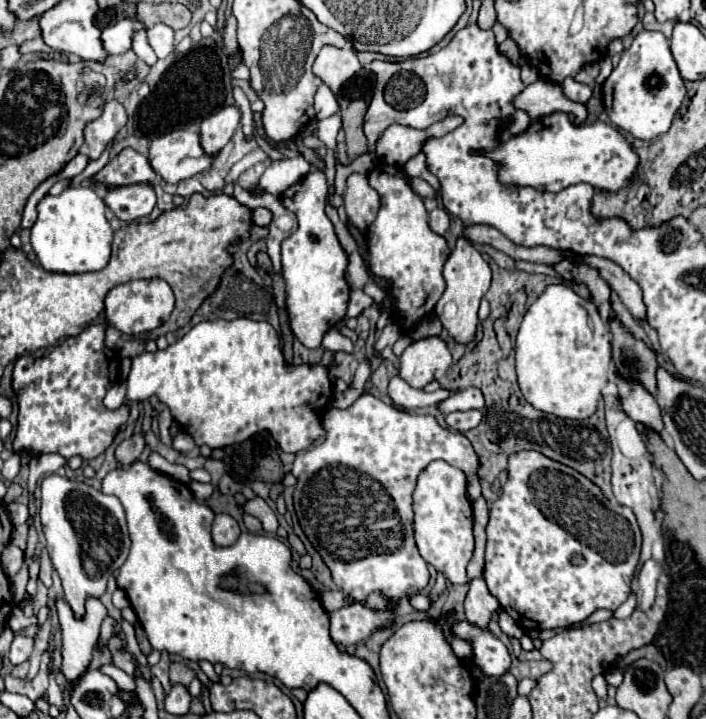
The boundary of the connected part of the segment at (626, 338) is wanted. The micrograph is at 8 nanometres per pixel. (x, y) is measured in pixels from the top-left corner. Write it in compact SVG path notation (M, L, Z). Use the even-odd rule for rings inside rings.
M618 317L610 319L610 331L612 359L618 375L622 379L640 383L652 397L656 397L656 367L660 367L658 355L626 325L622 325Z

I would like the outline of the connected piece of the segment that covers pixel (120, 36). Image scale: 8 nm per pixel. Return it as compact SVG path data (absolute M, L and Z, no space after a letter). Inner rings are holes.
M132 17L132 19L124 19L118 21L116 25L110 25L102 30L100 41L104 43L104 51L108 53L126 53L130 49L130 39L132 33L138 31L142 25Z

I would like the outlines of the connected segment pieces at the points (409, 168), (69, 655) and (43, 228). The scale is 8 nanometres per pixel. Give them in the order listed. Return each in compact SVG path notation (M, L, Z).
M418 153L414 159L410 159L410 161L404 165L404 171L406 171L408 177L422 177L422 179L426 179L426 181L434 187L434 191L440 193L440 181L426 169L426 165L424 165L424 155Z
M98 599L86 601L86 617L82 621L74 619L66 601L56 601L56 609L62 625L62 671L66 681L72 683L86 671L92 657L92 647L100 635L100 625L108 611Z
M68 187L60 195L46 195L38 203L38 219L32 225L32 247L40 265L56 273L86 273L102 269L110 259L112 227L106 219L106 203L92 187Z

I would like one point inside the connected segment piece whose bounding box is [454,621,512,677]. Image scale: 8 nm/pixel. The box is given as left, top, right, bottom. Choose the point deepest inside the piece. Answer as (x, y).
(491, 656)

